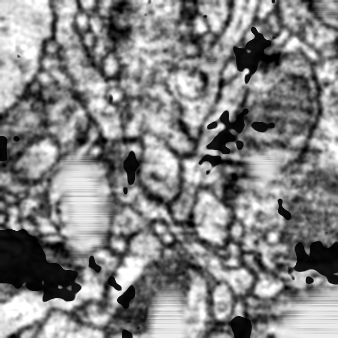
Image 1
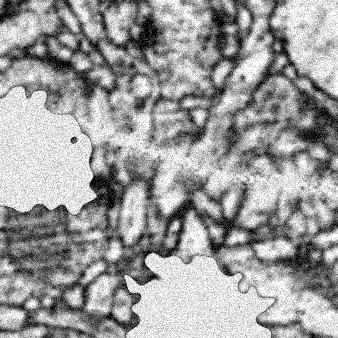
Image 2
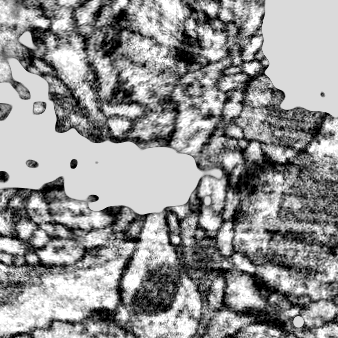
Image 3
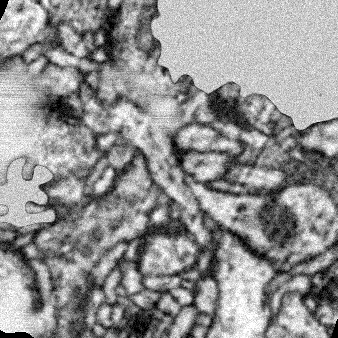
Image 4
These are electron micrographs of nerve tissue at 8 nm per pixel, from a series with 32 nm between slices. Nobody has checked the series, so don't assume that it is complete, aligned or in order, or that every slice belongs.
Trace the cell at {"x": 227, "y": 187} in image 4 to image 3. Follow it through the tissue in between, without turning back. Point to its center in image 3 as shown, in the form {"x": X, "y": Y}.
{"x": 173, "y": 221}

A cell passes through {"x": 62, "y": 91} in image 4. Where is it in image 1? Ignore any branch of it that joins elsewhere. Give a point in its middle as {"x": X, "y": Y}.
{"x": 211, "y": 3}

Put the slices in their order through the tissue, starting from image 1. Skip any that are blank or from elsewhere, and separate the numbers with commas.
1, 2, 3, 4

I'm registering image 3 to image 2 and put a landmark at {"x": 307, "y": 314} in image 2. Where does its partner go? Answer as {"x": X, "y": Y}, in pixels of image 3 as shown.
{"x": 41, "y": 310}

